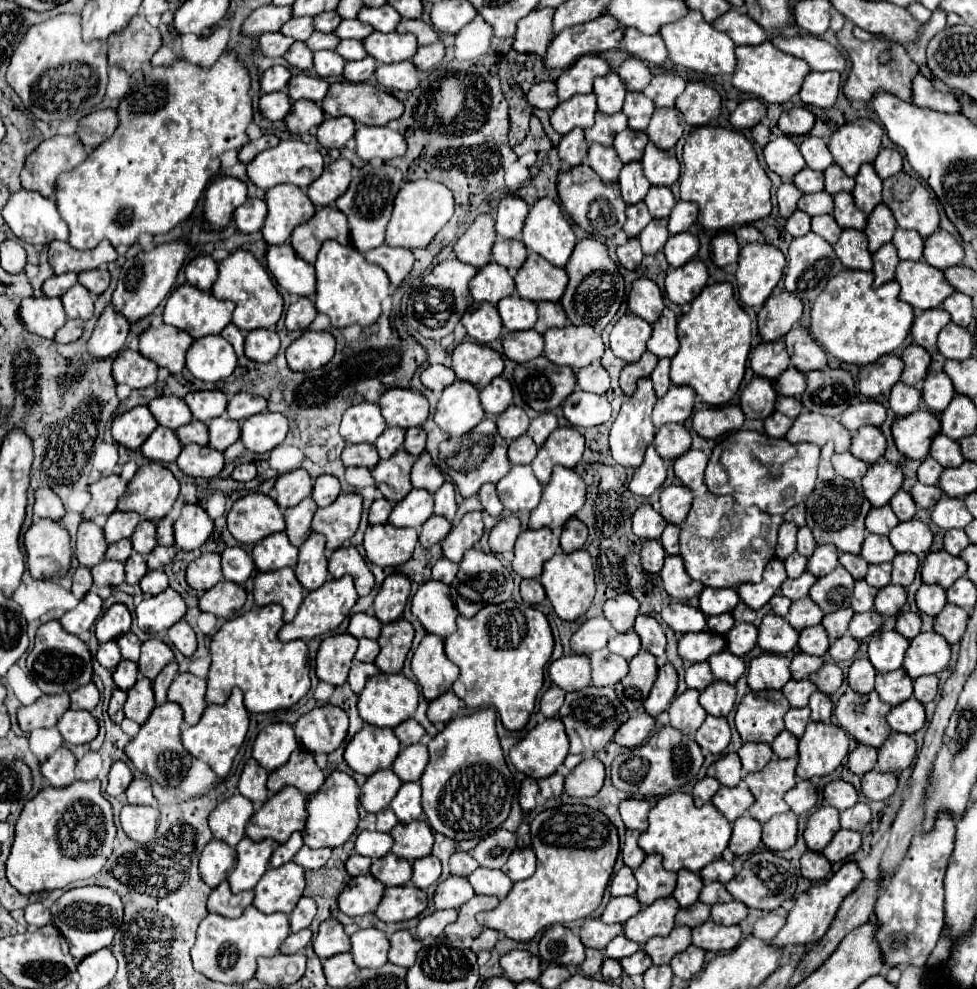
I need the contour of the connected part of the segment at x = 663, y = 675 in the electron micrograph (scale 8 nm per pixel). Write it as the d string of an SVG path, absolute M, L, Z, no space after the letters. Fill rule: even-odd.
M667 663L659 669L659 677L645 701L645 713L649 713L651 717L657 717L659 713L663 713L669 707L671 699L675 697L675 691L677 691L677 673Z

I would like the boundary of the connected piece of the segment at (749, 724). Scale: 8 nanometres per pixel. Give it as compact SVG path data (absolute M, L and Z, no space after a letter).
M749 691L735 715L735 727L743 741L771 743L785 727L783 717L789 711L783 691Z

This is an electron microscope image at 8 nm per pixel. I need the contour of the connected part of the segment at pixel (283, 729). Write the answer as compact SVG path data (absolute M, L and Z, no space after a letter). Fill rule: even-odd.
M273 723L267 725L255 739L253 757L269 773L289 761L289 755L299 747L291 725Z

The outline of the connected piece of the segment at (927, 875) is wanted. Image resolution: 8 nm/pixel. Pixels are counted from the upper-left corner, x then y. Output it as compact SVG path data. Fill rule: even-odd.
M941 811L931 831L913 835L905 859L891 877L887 889L877 899L875 939L879 943L885 967L905 967L905 965L923 967L929 953L937 945L941 929L945 925L943 877L947 871L949 855L953 853L953 837L955 837L955 819L953 815L949 815L949 811Z

